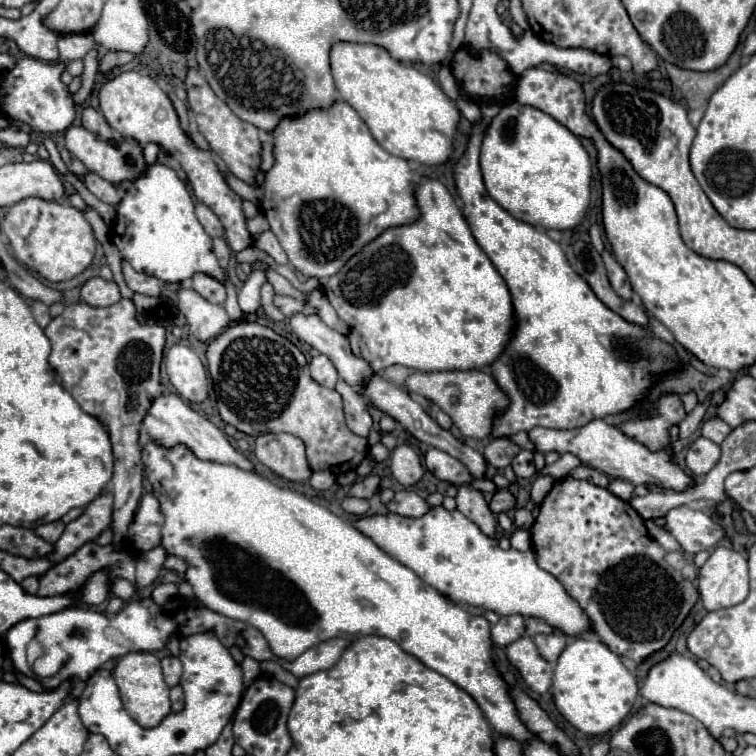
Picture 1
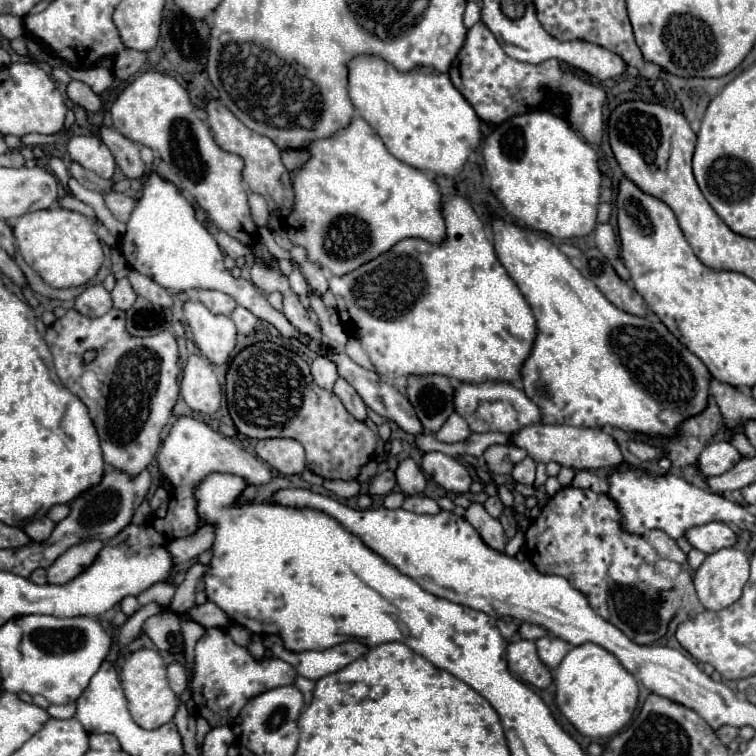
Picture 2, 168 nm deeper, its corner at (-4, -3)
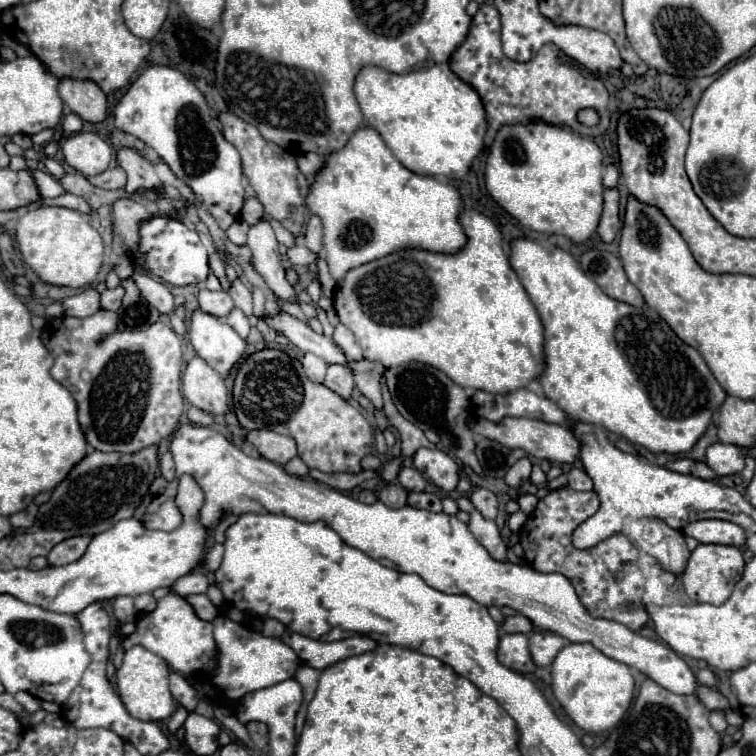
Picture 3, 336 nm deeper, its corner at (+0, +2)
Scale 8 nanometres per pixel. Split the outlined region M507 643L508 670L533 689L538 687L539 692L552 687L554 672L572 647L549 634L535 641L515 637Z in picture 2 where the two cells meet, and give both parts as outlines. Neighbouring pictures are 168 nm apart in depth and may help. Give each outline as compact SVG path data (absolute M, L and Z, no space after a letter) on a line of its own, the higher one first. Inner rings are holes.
M549 634L541 636L541 639L535 640L535 645L540 662L544 663L548 669L551 669L552 673L555 672L562 659L564 659L572 647L569 643L563 641L563 639Z
M515 637L507 643L508 670L512 675L532 685L533 689L538 687L539 692L543 692L548 685L552 687L554 673L540 662L535 641Z

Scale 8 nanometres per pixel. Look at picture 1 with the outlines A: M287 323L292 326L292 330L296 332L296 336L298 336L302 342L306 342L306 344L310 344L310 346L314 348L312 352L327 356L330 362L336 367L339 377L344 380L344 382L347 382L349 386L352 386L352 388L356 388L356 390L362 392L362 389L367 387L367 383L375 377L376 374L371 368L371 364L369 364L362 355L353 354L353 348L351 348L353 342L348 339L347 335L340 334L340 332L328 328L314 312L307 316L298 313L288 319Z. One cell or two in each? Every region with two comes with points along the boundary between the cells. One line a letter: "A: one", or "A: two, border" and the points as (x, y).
A: one

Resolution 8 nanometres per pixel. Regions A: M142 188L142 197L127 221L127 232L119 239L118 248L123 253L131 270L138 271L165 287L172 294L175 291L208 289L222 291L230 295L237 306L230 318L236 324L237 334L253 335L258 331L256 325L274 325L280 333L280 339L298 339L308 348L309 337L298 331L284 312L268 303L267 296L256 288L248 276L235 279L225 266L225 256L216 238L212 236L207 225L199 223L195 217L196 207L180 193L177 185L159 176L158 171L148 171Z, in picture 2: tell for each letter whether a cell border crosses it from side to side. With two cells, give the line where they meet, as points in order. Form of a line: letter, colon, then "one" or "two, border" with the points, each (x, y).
A: two, border (237, 306), (240, 305), (246, 308), (260, 323)

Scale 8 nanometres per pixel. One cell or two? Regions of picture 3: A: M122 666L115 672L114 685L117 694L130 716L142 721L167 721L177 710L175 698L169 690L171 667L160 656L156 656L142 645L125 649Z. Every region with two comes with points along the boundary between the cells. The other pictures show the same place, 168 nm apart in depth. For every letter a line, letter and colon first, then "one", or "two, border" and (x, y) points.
A: one

